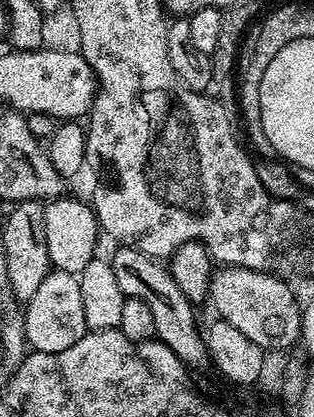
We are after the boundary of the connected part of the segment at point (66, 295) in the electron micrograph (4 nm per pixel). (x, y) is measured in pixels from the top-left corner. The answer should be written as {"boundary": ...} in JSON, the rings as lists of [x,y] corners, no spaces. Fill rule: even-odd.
{"boundary":[[[52,269],[41,281],[37,293],[25,304],[23,311],[24,333],[31,351],[41,353],[61,353],[69,345],[77,345],[89,328],[85,321],[85,308],[81,302],[81,285],[76,276]]]}

